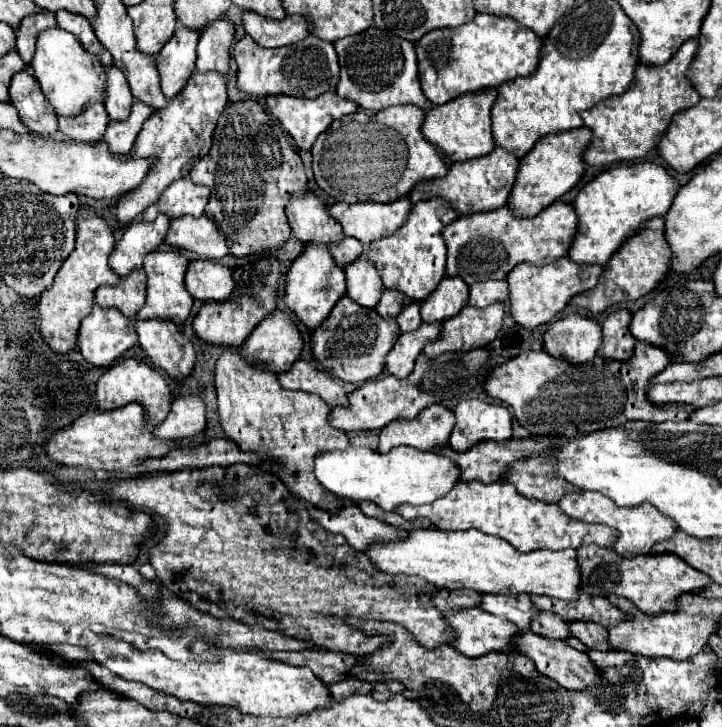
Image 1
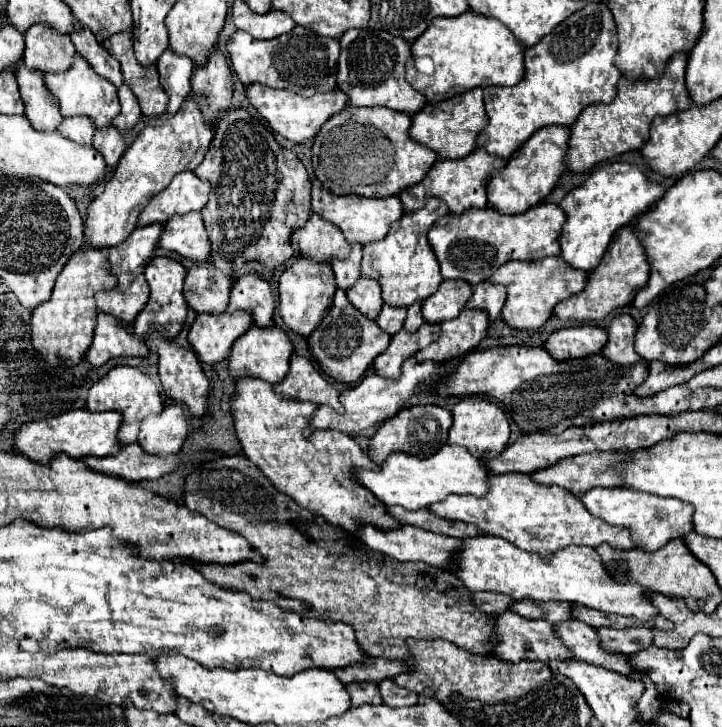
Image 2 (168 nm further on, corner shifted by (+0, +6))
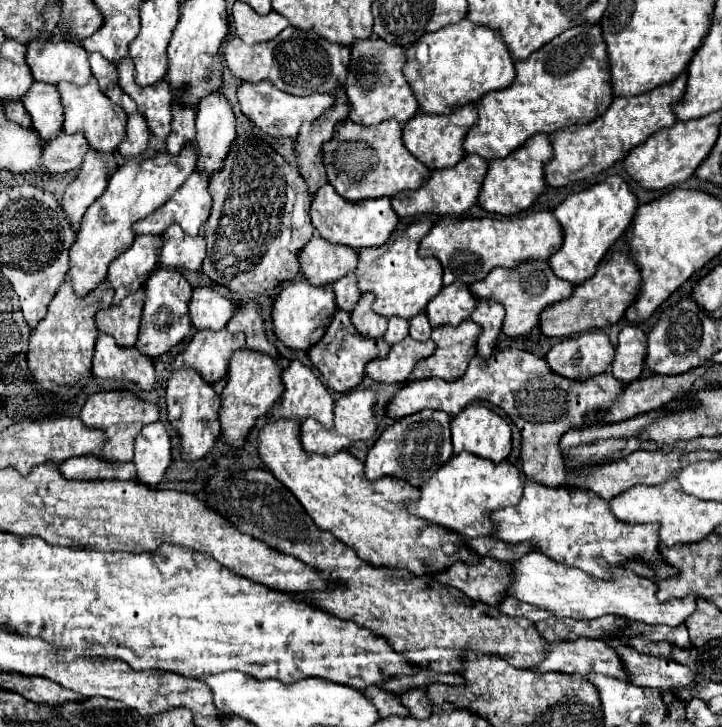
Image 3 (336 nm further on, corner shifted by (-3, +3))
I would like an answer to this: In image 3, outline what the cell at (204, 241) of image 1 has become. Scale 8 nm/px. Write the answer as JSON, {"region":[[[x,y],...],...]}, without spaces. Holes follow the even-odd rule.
{"region":[[[172,225],[162,235],[162,253],[160,263],[164,267],[178,267],[188,271],[198,271],[206,257],[204,237],[190,237],[178,225]]]}

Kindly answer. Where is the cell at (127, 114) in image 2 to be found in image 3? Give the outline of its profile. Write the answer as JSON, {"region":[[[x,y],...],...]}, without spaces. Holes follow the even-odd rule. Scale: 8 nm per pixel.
{"region":[[[134,113],[128,117],[128,125],[126,125],[126,139],[122,141],[122,145],[118,147],[122,157],[138,157],[146,151],[148,147],[148,137],[150,131],[146,127],[146,121],[140,113]]]}

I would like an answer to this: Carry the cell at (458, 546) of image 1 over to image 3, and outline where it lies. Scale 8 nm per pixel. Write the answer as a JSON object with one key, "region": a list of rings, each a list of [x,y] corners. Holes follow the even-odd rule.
{"region":[[[536,551],[524,555],[520,561],[512,563],[512,567],[514,567],[514,575],[512,575],[512,585],[508,589],[508,595],[516,597],[524,603],[548,609],[556,617],[598,619],[602,615],[616,615],[616,617],[622,617],[628,621],[642,621],[648,625],[660,623],[660,625],[668,625],[668,627],[678,627],[696,609],[696,599],[698,599],[696,595],[660,603],[656,599],[658,585],[624,567],[612,569],[612,573],[614,573],[612,581],[602,581],[580,569],[558,565],[550,557],[536,553]]]}

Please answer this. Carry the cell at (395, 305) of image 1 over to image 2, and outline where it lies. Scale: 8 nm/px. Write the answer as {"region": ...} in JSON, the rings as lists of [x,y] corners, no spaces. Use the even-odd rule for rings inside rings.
{"region":[[[383,306],[381,314],[377,316],[377,324],[387,332],[387,334],[397,334],[401,328],[403,328],[403,320],[405,320],[405,314],[407,310],[401,306],[401,308],[395,308],[395,306]]]}

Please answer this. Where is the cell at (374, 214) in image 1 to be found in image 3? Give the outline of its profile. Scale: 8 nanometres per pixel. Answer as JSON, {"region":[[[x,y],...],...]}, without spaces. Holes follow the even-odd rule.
{"region":[[[324,185],[318,189],[318,193],[312,199],[312,209],[310,209],[312,225],[330,243],[340,243],[348,245],[356,251],[364,247],[380,247],[384,241],[388,241],[390,233],[394,231],[398,223],[398,215],[392,209],[392,201],[388,197],[378,197],[378,199],[364,199],[350,203],[344,197],[340,197],[332,185]]]}

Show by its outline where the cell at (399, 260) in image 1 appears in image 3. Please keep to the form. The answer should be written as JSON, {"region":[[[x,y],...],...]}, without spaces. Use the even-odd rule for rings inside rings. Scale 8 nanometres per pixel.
{"region":[[[426,217],[400,219],[398,227],[390,235],[388,243],[376,249],[358,251],[356,285],[360,293],[374,293],[376,301],[372,309],[382,317],[402,317],[412,319],[426,309],[428,301],[436,297],[442,289],[442,265],[440,261],[418,255],[418,245],[422,237],[432,229],[432,221]]]}

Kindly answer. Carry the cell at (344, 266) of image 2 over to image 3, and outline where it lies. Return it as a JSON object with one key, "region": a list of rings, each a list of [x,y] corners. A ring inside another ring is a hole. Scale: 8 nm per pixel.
{"region":[[[348,273],[346,277],[338,279],[336,283],[332,283],[332,289],[336,293],[336,305],[338,309],[344,309],[344,311],[352,311],[352,307],[356,307],[358,299],[360,299],[360,291],[356,287],[356,277],[354,273]]]}

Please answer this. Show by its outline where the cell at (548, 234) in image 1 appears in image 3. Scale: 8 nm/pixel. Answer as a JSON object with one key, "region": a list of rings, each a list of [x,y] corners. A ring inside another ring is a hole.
{"region":[[[550,211],[528,213],[524,217],[506,219],[468,219],[444,217],[430,233],[422,239],[418,253],[422,257],[436,257],[444,267],[444,285],[462,281],[466,285],[484,279],[494,267],[516,267],[516,263],[542,259],[546,261],[552,253],[562,247],[562,227]]]}

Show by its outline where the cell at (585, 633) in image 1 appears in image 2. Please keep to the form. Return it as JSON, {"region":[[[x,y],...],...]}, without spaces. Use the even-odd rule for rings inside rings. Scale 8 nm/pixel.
{"region":[[[647,626],[639,628],[597,628],[597,636],[603,650],[613,650],[619,654],[635,654],[647,646],[651,646],[651,630]]]}

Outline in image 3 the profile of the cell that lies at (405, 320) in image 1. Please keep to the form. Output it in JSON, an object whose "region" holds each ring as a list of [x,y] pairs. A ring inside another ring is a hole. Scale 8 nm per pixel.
{"region":[[[420,311],[416,317],[410,319],[410,337],[416,341],[428,341],[432,333],[432,327],[428,323],[428,317],[424,311]]]}

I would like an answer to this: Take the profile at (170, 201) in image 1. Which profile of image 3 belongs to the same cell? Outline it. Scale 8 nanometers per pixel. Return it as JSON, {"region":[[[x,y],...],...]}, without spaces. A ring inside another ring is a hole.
{"region":[[[194,171],[184,185],[172,195],[172,199],[168,203],[164,203],[162,207],[158,207],[154,213],[150,213],[146,219],[140,219],[132,225],[132,231],[136,235],[162,235],[172,223],[178,223],[184,233],[188,235],[198,235],[198,229],[202,227],[202,223],[208,219],[210,215],[210,207],[212,207],[212,197],[208,193],[208,175]]]}

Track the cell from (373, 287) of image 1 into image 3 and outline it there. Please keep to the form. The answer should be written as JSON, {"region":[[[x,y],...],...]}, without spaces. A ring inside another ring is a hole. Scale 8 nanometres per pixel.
{"region":[[[364,293],[360,297],[356,309],[352,311],[352,323],[358,329],[358,333],[362,333],[364,337],[378,339],[378,337],[384,337],[388,319],[376,315],[372,311],[372,303],[374,303],[374,295],[372,293]]]}

